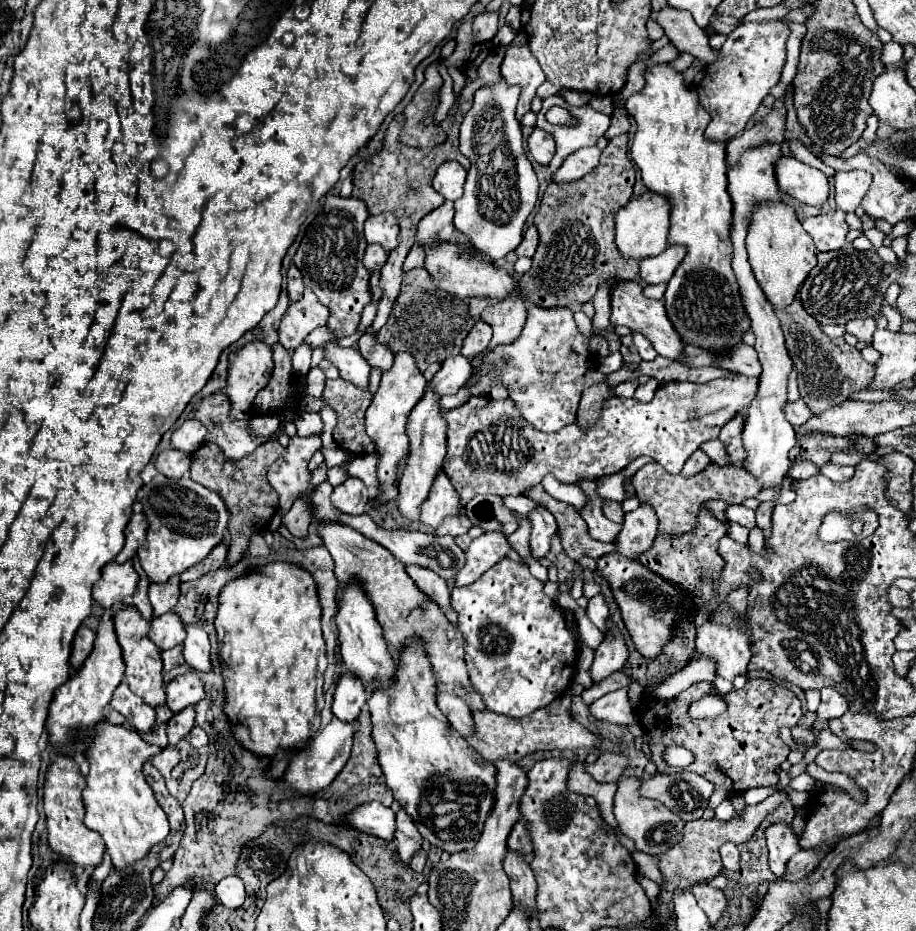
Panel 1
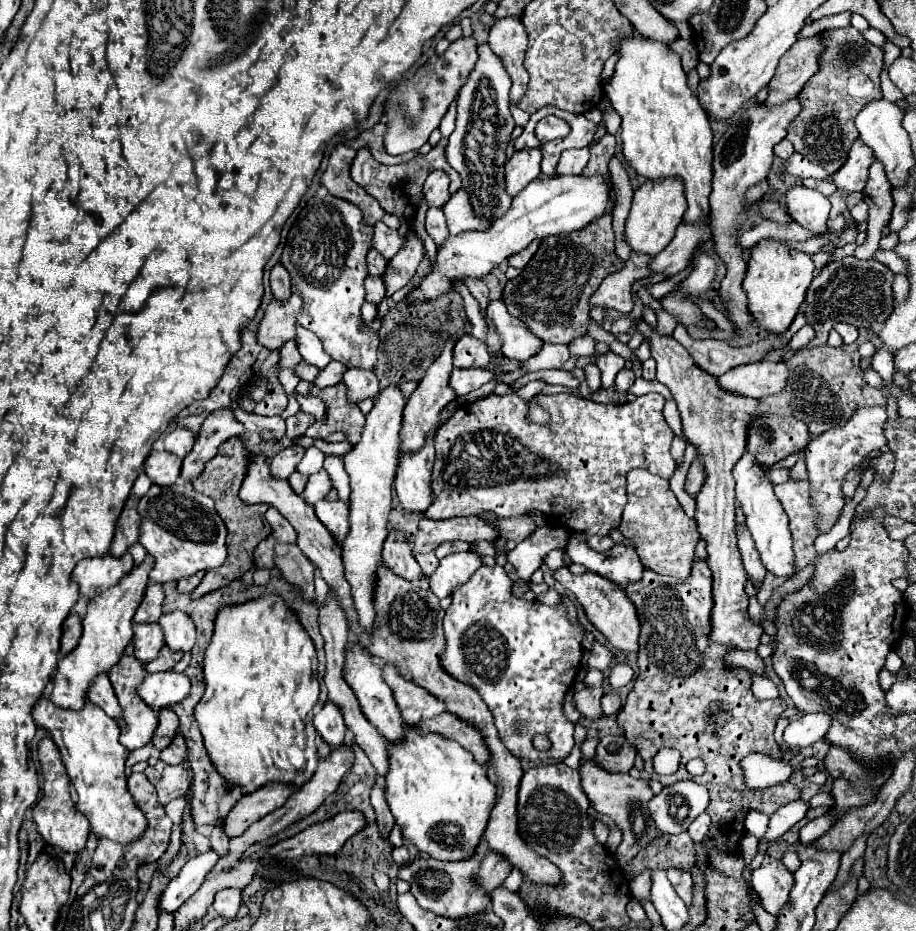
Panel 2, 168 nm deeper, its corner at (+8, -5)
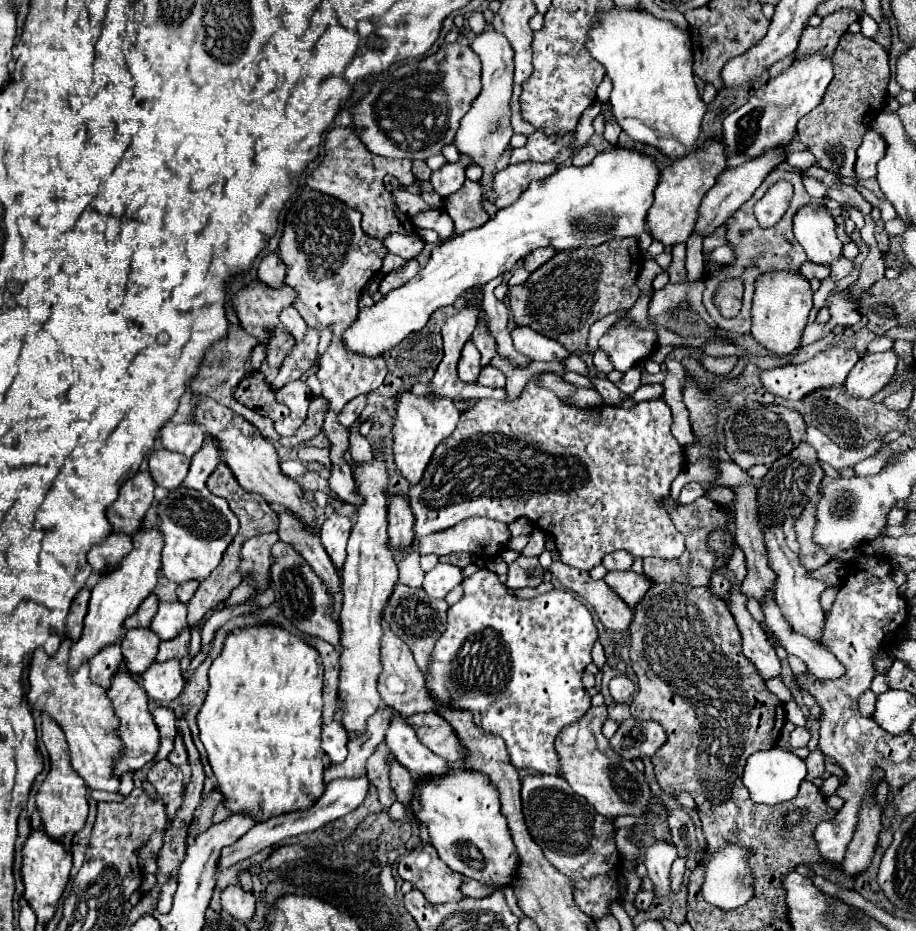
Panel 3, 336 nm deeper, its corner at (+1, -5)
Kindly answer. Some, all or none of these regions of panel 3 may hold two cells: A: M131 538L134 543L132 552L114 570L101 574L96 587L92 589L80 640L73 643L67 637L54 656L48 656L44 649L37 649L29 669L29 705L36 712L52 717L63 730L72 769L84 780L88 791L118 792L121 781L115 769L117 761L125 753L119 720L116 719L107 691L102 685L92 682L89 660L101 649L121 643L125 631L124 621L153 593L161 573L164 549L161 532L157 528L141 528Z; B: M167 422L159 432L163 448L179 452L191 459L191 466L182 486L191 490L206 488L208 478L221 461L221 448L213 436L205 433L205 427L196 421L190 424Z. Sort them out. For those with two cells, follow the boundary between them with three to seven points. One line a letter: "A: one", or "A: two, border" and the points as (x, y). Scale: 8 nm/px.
A: two, border (72, 642), (68, 650), (68, 669), (74, 672), (85, 662), (88, 663)
B: two, border (206, 434), (201, 445), (191, 458)

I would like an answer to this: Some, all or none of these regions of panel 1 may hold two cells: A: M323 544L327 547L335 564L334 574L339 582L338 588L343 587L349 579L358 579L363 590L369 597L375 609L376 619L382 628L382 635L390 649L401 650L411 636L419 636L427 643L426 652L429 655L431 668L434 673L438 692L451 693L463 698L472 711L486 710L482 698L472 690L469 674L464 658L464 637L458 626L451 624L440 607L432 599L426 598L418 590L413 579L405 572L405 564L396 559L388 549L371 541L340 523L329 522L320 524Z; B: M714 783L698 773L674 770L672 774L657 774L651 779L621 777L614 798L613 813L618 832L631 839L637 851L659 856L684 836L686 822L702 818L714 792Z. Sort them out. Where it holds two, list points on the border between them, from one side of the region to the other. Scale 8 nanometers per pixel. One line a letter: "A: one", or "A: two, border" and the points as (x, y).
A: one
B: two, border (640, 779), (637, 787), (639, 793), (664, 803), (685, 822)

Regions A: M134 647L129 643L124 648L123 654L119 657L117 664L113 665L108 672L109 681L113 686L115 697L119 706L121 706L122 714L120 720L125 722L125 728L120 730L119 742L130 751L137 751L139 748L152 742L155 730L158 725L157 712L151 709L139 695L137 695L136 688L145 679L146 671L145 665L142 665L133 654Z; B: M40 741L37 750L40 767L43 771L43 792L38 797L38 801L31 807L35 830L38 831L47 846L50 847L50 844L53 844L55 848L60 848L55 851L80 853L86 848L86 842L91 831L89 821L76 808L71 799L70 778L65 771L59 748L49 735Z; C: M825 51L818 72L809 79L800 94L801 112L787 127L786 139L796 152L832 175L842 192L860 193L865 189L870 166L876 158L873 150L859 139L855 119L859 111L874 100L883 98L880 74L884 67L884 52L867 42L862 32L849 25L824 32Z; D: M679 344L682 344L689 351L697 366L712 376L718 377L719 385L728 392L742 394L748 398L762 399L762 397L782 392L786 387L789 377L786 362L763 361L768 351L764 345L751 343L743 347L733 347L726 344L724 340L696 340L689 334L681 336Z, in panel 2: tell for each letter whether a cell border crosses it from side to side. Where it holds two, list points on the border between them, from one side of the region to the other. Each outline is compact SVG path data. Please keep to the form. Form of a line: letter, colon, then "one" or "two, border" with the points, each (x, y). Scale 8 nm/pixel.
A: one
B: one
C: two, border (858, 138), (851, 144), (846, 159), (840, 168), (832, 175)
D: two, border (762, 360), (755, 360), (731, 367), (718, 377)

